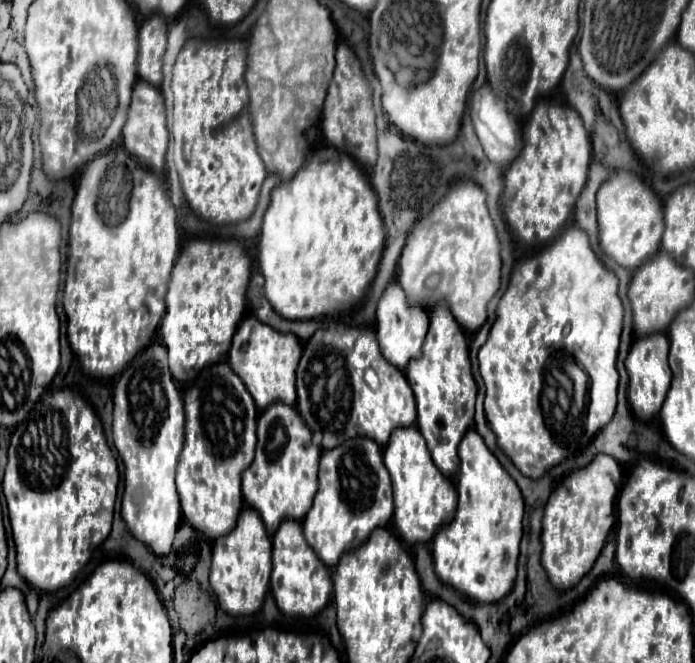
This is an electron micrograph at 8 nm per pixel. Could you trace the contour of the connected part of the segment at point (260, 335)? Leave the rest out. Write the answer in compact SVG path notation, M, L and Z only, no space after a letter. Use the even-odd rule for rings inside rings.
M247 316L241 320L233 336L229 366L251 392L255 406L263 410L267 408L267 404L271 404L271 400L287 400L287 404L295 404L295 368L299 364L299 358L301 342L295 334L275 332L271 326L259 322L253 316Z

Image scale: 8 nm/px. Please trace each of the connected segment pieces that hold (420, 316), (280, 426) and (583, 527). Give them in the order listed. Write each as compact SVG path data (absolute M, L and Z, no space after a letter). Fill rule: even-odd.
M391 282L387 292L383 294L383 298L377 304L377 322L375 322L375 334L377 334L377 342L381 348L381 354L393 364L397 366L401 372L407 370L407 364L419 356L425 334L429 328L429 318L425 308L419 306L409 306L405 302L405 292L397 282Z
M275 402L257 420L257 450L251 466L243 472L241 490L249 508L259 512L269 536L283 520L303 520L311 508L311 500L317 492L317 466L321 448L311 440L313 434L303 424L299 412L293 406Z
M597 454L589 466L571 472L553 490L543 516L541 562L555 590L563 592L577 586L579 580L593 568L605 546L609 530L615 524L615 504L621 486L623 470L619 462L611 456Z

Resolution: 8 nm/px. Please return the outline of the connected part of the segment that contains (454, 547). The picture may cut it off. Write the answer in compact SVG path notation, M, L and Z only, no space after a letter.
M473 428L459 444L459 458L459 504L453 522L441 528L431 542L433 566L445 586L455 588L475 602L491 604L507 596L515 584L519 542L523 536L523 498L515 480L503 470Z

